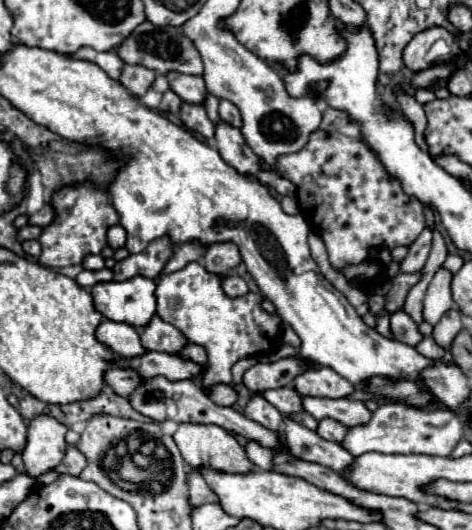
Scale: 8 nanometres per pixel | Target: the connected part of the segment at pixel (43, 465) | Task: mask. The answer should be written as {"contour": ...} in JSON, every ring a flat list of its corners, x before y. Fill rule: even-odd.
{"contour":[[42,415,28,425,28,443,22,451,22,459,30,477,38,479,62,463,66,453,66,433,68,427,48,415]]}

